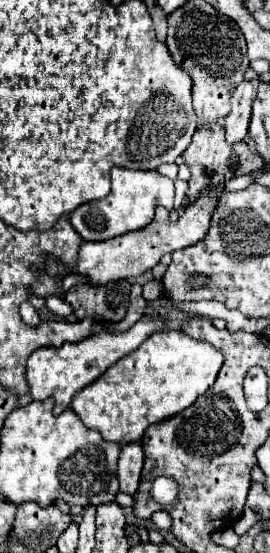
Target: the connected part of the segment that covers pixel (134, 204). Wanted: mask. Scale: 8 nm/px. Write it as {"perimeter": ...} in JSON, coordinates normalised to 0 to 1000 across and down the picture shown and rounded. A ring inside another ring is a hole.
{"perimeter":[[[422,302],[407,309],[415,345],[363,363],[311,367],[259,389],[267,410],[311,436],[393,436],[481,418],[541,410],[570,396],[570,378],[585,371],[637,374],[644,363],[644,327],[585,316],[578,309],[489,309]]]}

